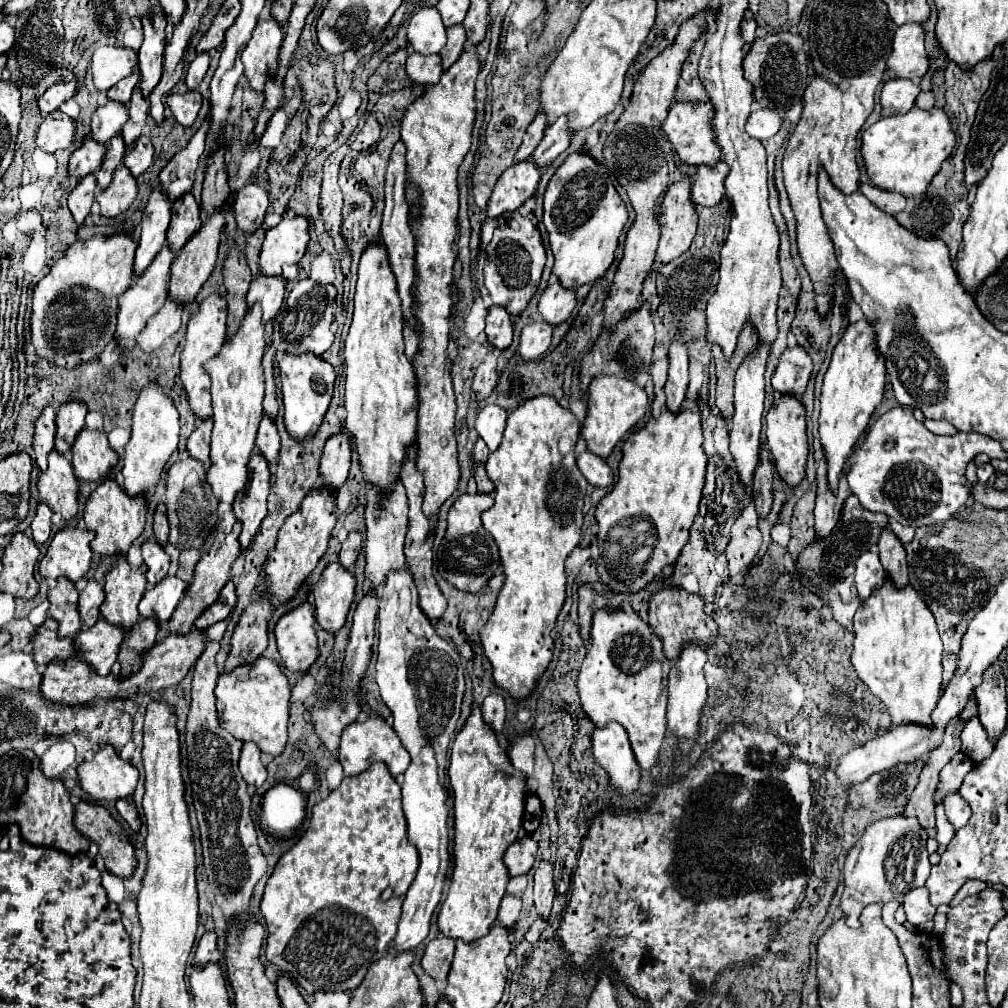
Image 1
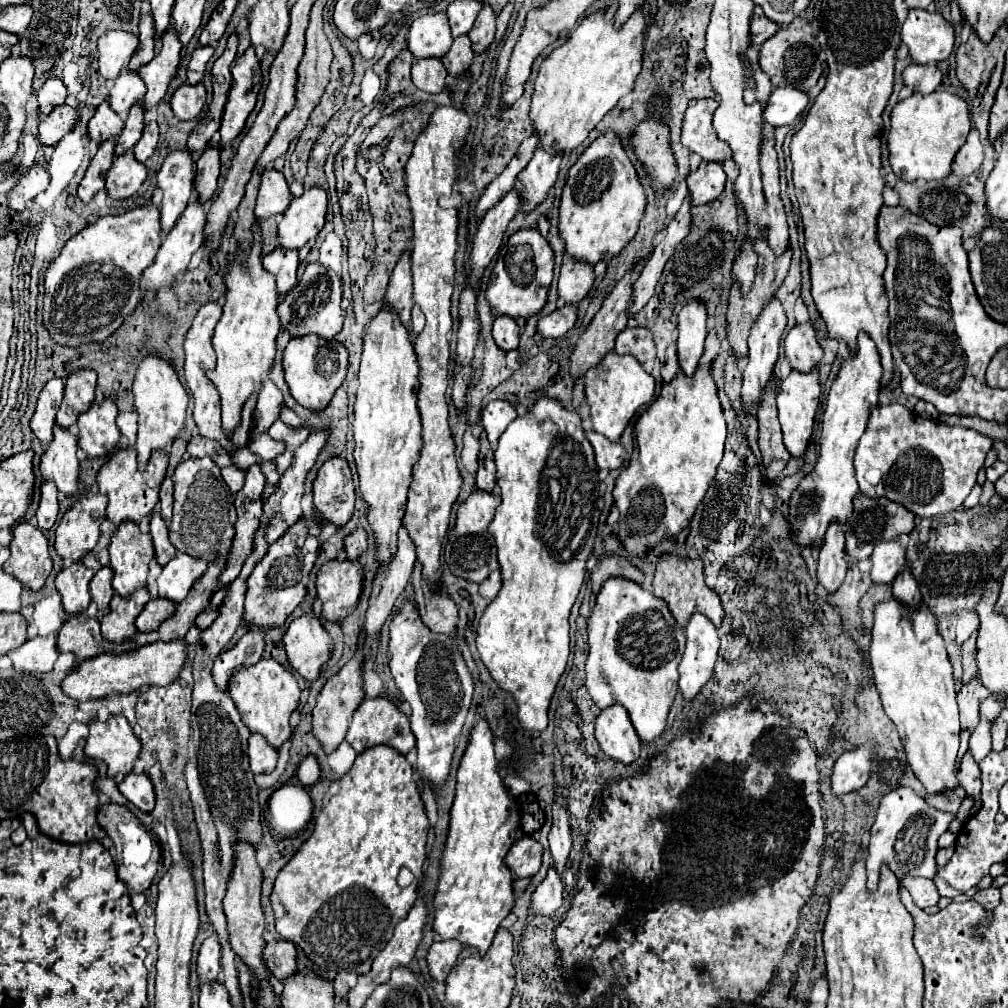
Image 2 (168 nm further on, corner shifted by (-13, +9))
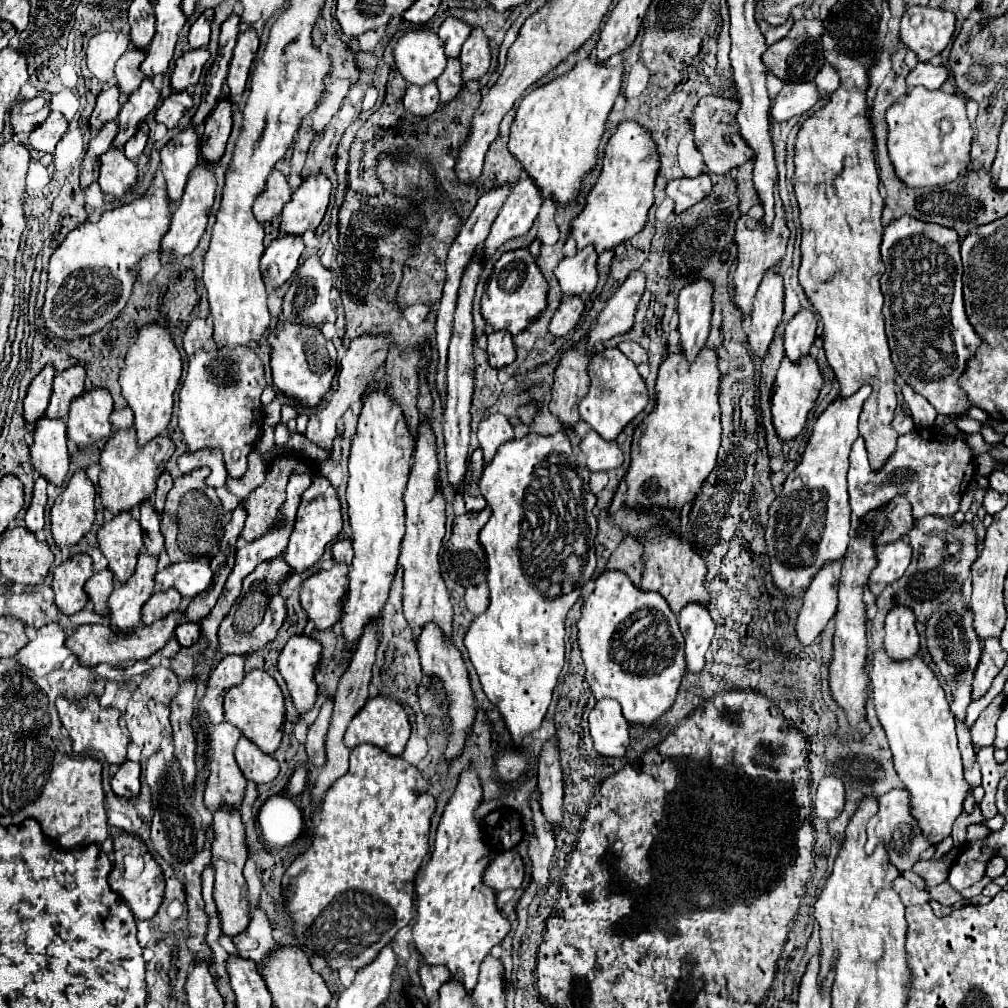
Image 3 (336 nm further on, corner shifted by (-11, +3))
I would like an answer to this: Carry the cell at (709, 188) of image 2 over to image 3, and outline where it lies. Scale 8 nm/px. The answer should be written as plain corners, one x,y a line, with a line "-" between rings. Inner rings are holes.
700,174
696,178
678,178
666,186
666,194
676,202
674,206
676,214
698,204
710,192
712,192
712,180
708,174

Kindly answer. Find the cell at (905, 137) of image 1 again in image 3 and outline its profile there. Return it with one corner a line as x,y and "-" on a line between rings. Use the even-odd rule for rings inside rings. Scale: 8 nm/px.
920,62
914,70
910,70
906,78
908,88
914,86
916,88
910,90
902,102
892,104
886,112
890,160
896,168
898,178
910,188
948,184
956,180
956,176
970,162
968,154
970,154
970,142
974,130
966,116
964,98
956,94
944,94
942,90
938,90
946,78
948,78
948,70
944,66

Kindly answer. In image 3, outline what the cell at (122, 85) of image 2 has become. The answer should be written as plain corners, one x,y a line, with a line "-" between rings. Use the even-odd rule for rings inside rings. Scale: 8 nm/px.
130,50
130,52
126,52
126,56
122,56
122,60
118,60
118,64
116,64
116,84
122,92
122,98
128,98
142,84
144,76
140,72
140,64
142,64
144,56
146,54
140,52
140,50

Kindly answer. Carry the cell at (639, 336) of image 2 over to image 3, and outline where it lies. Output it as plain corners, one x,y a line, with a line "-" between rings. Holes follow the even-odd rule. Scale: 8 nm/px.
622,342
622,344
618,344
618,348
620,348
632,362
636,362
636,364
648,362
646,350
644,350
640,344
636,344
636,342

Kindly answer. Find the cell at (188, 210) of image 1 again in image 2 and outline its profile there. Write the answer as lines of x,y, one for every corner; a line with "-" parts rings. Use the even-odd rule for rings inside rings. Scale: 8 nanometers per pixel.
208,144
196,162
196,190
200,200
206,202
216,190
216,180
220,174
220,146

